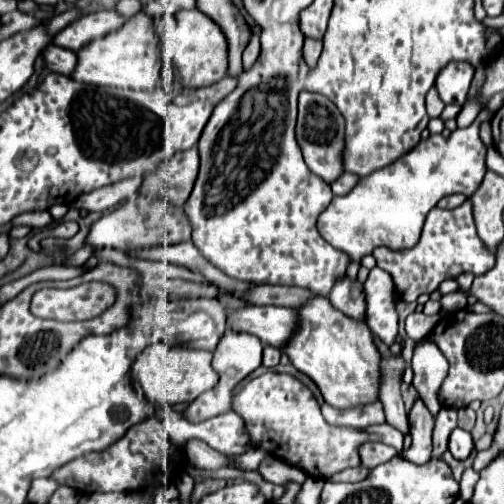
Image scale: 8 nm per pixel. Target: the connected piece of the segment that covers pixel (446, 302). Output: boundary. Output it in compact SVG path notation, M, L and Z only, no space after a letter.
M454 291L454 293L448 293L442 297L442 307L446 311L456 311L456 309L464 309L466 307L466 299L468 299L468 293L464 291Z

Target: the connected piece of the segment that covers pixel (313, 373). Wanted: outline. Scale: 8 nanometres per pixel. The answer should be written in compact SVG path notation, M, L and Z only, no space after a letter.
M328 297L312 299L312 303L298 309L298 313L300 313L300 329L290 339L290 343L284 347L284 353L290 357L292 365L298 371L306 373L320 387L324 401L336 409L352 409L352 407L360 407L360 405L378 401L380 399L378 397L380 379L382 379L382 367L380 367L382 355L380 355L378 347L374 345L374 337L372 337L372 331L368 329L368 325L364 325L360 321L352 321L344 313L336 311L332 307L332 303L328 301Z

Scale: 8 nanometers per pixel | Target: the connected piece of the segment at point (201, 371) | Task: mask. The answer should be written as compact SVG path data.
M156 343L148 347L132 367L132 377L136 377L138 387L146 395L146 399L156 401L160 407L190 403L204 391L212 389L220 377L212 369L212 353L198 349L180 349L180 347L164 347L164 343Z

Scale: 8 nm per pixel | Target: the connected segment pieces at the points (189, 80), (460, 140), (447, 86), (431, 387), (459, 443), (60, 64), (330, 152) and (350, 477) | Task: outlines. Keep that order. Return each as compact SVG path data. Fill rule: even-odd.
M200 9L192 11L178 11L176 15L176 41L172 47L172 61L164 63L160 76L165 84L166 75L163 71L173 71L178 83L182 87L206 87L218 83L228 73L228 39L220 33L220 25L214 19L208 19Z
M482 109L480 115L476 117L474 125L470 125L466 129L456 129L450 135L450 139L444 139L442 135L430 135L426 141L420 141L412 151L408 151L408 155L402 155L400 159L396 159L396 163L392 163L380 171L374 171L368 177L362 177L348 195L332 199L328 209L318 217L318 231L332 247L342 249L352 257L352 265L348 267L350 279L356 279L360 259L364 255L372 253L374 247L380 247L380 245L386 245L390 249L414 247L416 241L420 239L420 231L422 231L428 211L432 207L436 207L436 203L442 197L452 195L452 193L462 193L462 195L470 197L478 189L478 185L482 183L484 173L486 173L486 145L480 141L478 131L480 131L480 123L488 121L490 117L492 117L492 113L488 109Z
M448 63L436 77L436 89L446 105L464 105L470 85L474 79L474 69L470 63Z
M424 337L416 343L410 365L414 371L412 385L435 417L442 408L438 401L438 391L440 383L444 383L444 375L448 375L448 361L444 359L444 353L436 347L436 343L430 343L430 339Z
M454 429L452 435L450 435L450 453L454 455L454 459L458 461L464 461L470 457L470 453L474 451L474 441L472 441L472 435L464 429Z
M50 45L44 51L44 59L46 59L46 65L54 73L62 73L62 75L72 75L72 71L78 63L78 57L74 51L68 51L68 49L58 47L58 45Z
M302 91L298 97L298 125L296 139L304 153L306 165L322 177L326 183L336 181L344 173L342 153L344 153L344 117L338 107L334 107L324 95Z
M354 467L354 469L344 469L344 471L336 473L336 475L332 475L330 479L332 481L362 481L362 479L368 477L368 473L370 471L366 467Z

